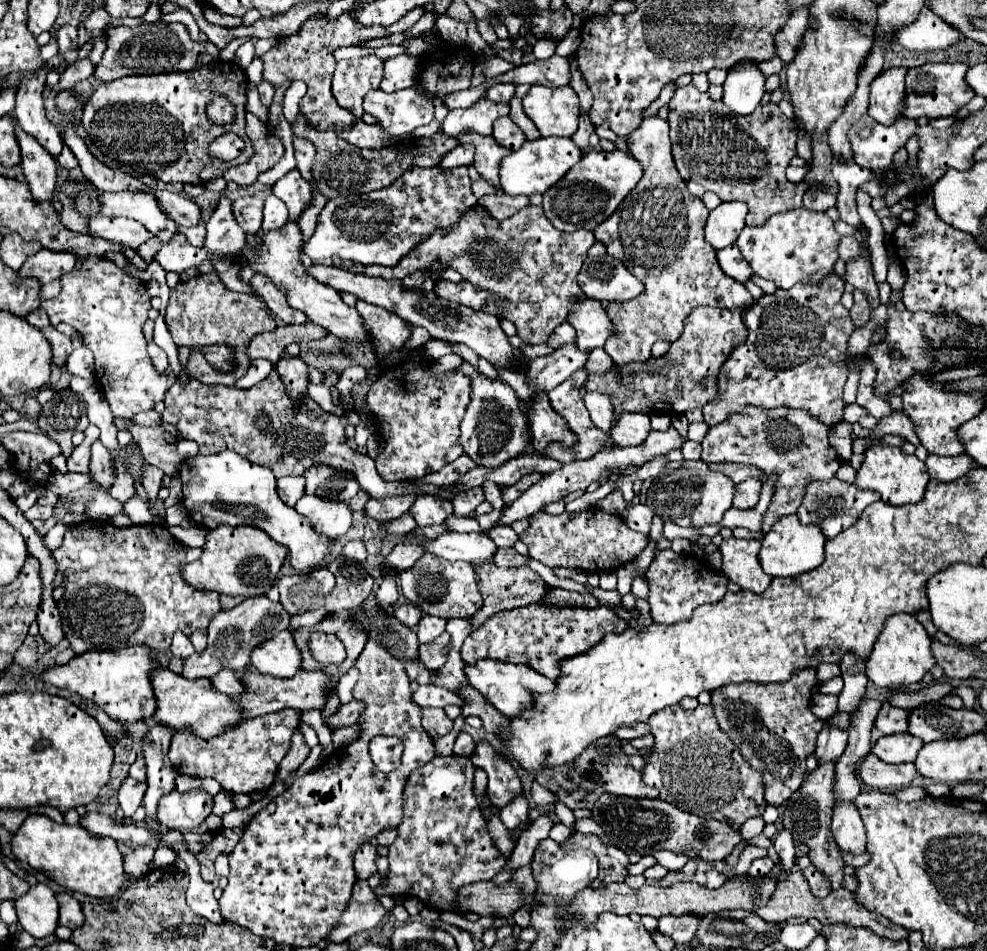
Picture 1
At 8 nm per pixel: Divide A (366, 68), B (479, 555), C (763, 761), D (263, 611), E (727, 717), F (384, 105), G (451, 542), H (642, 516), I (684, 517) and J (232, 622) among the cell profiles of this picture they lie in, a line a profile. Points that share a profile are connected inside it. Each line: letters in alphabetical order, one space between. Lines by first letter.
A
B G
C E
D J
F
H
I

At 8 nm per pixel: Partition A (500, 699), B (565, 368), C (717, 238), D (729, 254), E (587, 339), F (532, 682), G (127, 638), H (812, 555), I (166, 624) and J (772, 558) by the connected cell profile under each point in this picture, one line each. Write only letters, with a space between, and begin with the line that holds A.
A F
B
C
D
E
G I
H J

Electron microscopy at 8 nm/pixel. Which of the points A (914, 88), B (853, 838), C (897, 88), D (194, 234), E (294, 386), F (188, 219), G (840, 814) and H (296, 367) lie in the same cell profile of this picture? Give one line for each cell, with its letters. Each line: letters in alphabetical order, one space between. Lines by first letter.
A
B G
C
D
E H
F

